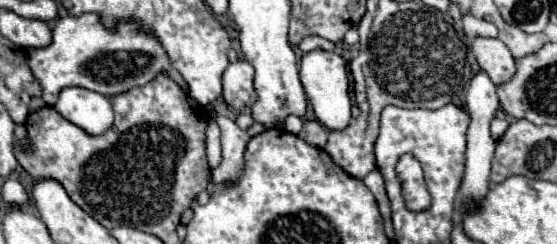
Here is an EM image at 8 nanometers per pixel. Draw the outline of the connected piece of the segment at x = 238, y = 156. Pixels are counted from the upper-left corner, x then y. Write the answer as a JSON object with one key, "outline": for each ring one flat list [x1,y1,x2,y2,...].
{"outline":[[213,105,205,107,209,113,213,113,213,121,221,127,221,147,223,147,223,163,211,171,213,183,217,185,233,185,243,171,245,165,245,149,249,143,249,133,239,129,235,121,223,117,213,109]]}

